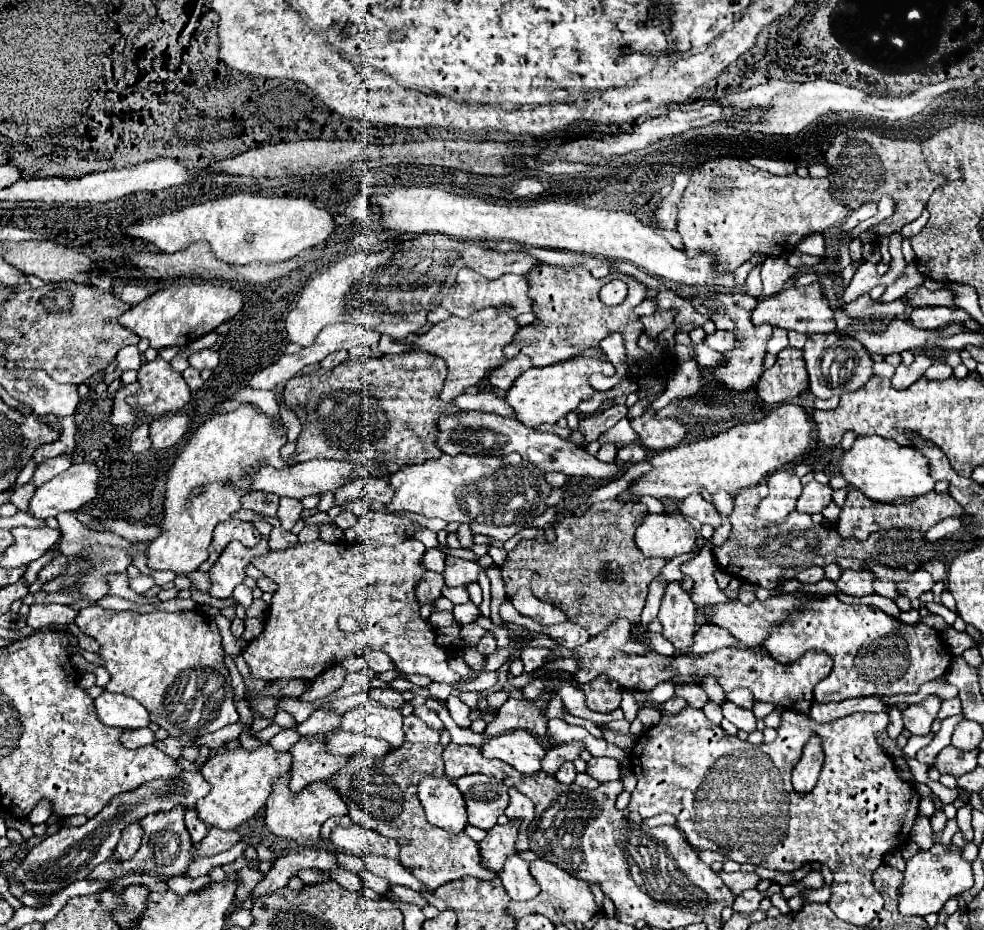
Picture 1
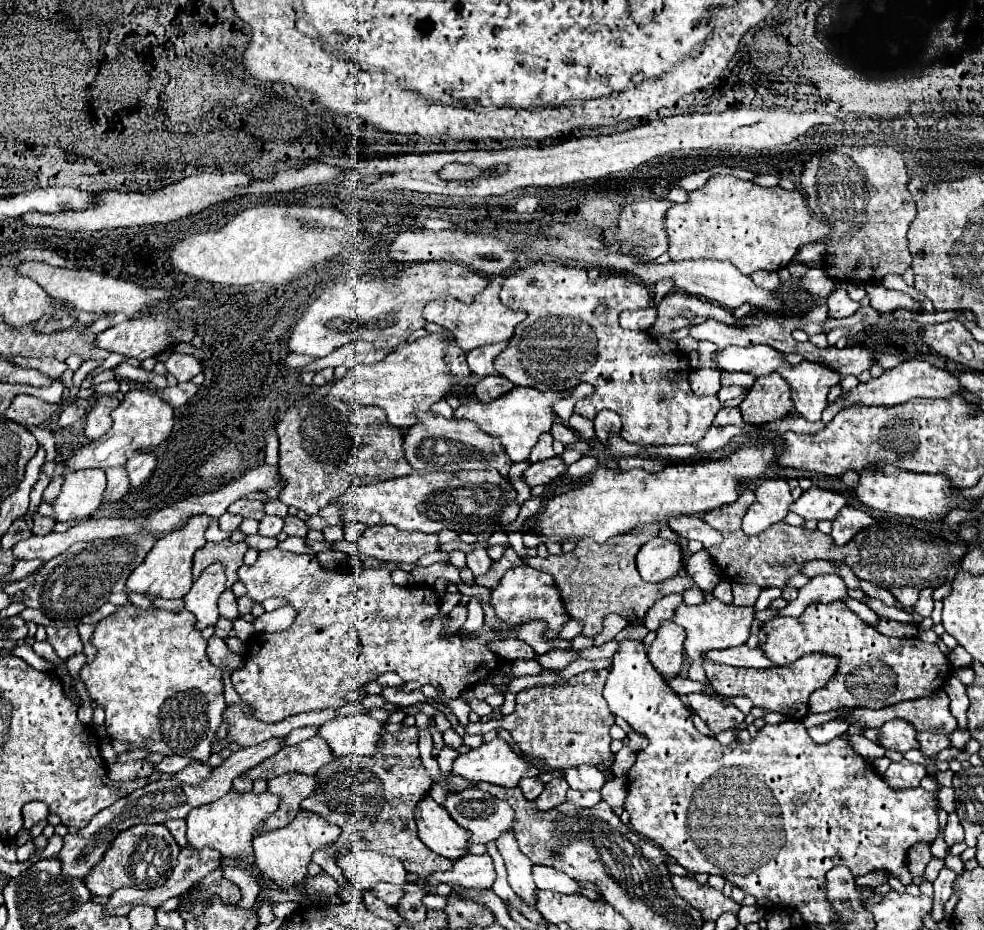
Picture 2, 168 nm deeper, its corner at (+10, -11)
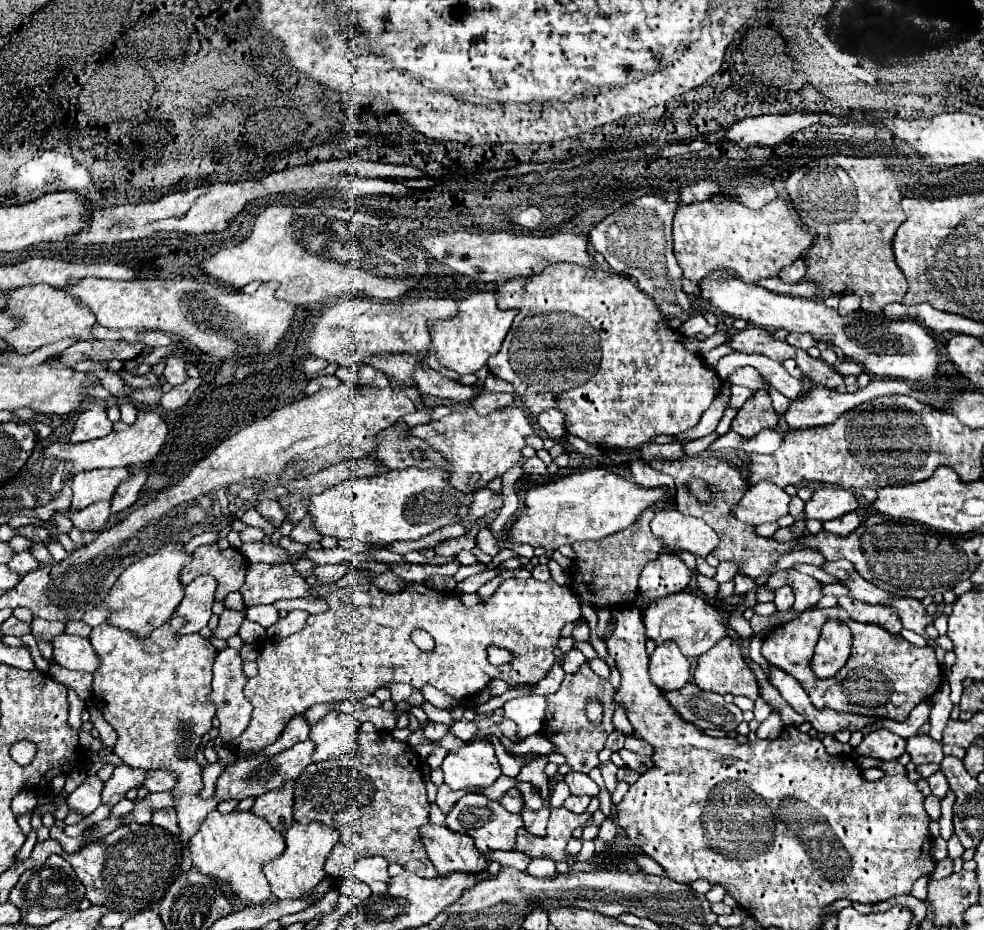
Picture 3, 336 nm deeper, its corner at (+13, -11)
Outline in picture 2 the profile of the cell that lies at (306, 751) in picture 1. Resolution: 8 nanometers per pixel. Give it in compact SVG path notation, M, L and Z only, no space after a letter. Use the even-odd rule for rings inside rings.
M284 773L276 779L268 781L268 791L278 795L280 807L274 815L266 819L264 829L274 831L286 827L296 813L300 811L300 801L306 799L314 789L314 777L312 775L300 775L300 773Z

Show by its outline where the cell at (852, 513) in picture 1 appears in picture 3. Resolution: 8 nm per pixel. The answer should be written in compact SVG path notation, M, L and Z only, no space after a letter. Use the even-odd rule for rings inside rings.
M849 513L849 515L843 515L841 519L831 519L831 521L825 521L823 523L823 529L827 533L833 533L833 535L849 535L851 531L855 531L857 527L861 525L857 513Z

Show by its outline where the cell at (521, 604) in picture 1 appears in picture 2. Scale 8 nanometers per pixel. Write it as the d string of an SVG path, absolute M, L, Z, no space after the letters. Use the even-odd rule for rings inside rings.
M570 619L566 625L564 625L564 629L562 629L562 633L560 633L560 639L574 639L574 637L578 637L582 633L582 623L580 621L576 621L576 619Z

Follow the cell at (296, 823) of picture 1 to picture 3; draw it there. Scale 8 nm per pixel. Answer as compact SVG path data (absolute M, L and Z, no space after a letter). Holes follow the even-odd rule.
M293 823L285 831L285 851L279 855L279 859L273 859L265 863L263 873L271 883L271 893L277 899L299 899L303 893L309 893L323 877L323 863L333 849L333 845L339 841L335 827L325 827L325 823Z

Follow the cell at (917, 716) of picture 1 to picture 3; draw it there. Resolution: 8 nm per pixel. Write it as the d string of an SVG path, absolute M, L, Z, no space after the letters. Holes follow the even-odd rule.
M875 729L863 737L857 747L857 755L871 755L883 761L899 759L905 753L905 739L891 733L889 729Z

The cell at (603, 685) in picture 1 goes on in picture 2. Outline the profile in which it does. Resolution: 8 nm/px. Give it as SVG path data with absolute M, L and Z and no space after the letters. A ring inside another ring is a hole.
M598 669L598 671L580 673L572 677L570 683L564 683L564 685L538 685L538 687L524 689L516 695L518 705L512 715L507 715L502 719L491 718L487 722L469 722L466 726L466 734L483 735L494 729L508 729L516 745L522 749L522 753L528 757L540 757L544 765L548 767L548 771L558 771L558 769L566 771L568 767L576 767L582 763L598 765L612 755L610 753L612 739L608 735L608 729L614 725L614 715L608 711L608 705L604 703L604 697L602 697L606 677L608 677L608 669Z

